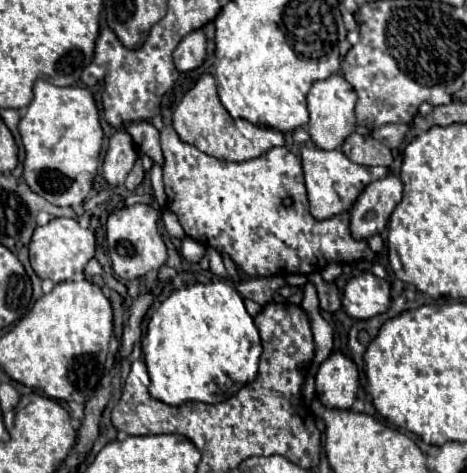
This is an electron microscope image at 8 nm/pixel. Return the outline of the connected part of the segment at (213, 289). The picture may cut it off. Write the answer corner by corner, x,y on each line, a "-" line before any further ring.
194,283
170,293
152,315
142,339
142,353
150,375
150,395
162,403
178,407
186,401
218,403
252,383
258,373
262,343
252,317
246,313
242,295
228,283

